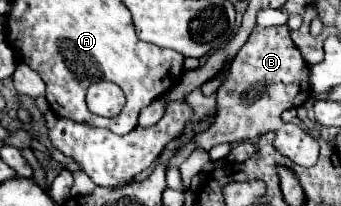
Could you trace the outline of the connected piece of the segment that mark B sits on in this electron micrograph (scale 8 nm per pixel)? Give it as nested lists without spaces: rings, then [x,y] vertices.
[[[255,27],[247,43],[227,71],[227,79],[217,91],[217,115],[213,125],[195,135],[195,149],[209,151],[219,143],[257,141],[267,131],[277,131],[283,121],[281,113],[291,107],[301,107],[311,97],[307,63],[289,37],[287,27]]]

